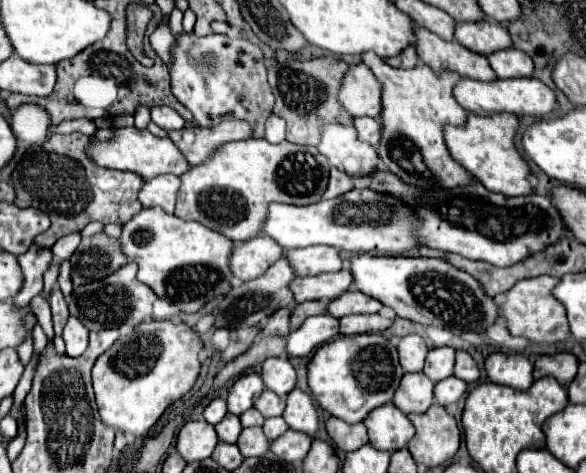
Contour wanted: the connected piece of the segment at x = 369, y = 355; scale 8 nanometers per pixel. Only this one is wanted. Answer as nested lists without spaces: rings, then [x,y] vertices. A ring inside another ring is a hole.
[[[381,334],[339,336],[323,344],[307,366],[309,388],[319,406],[345,422],[363,422],[367,414],[393,400],[403,378],[397,348]]]

